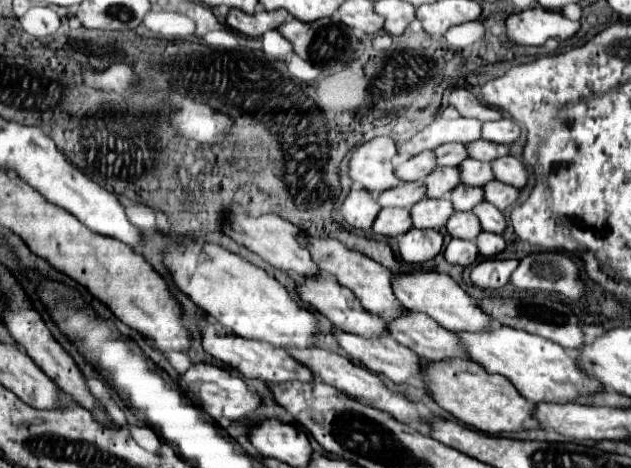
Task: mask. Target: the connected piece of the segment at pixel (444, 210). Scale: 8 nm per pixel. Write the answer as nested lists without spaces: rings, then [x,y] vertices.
[[[421,199],[411,207],[411,221],[417,229],[443,229],[443,223],[453,213],[449,199]]]

